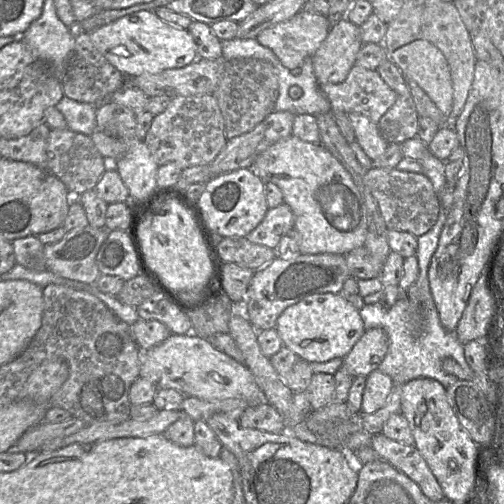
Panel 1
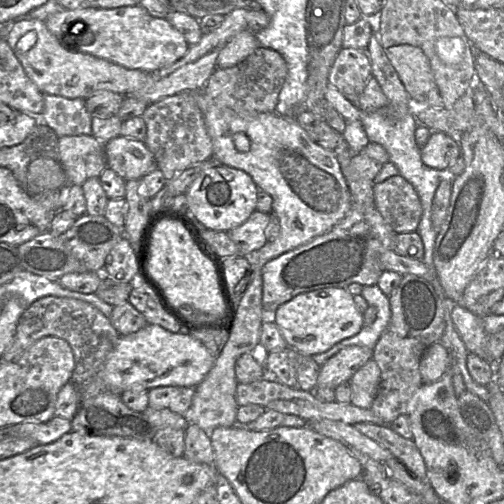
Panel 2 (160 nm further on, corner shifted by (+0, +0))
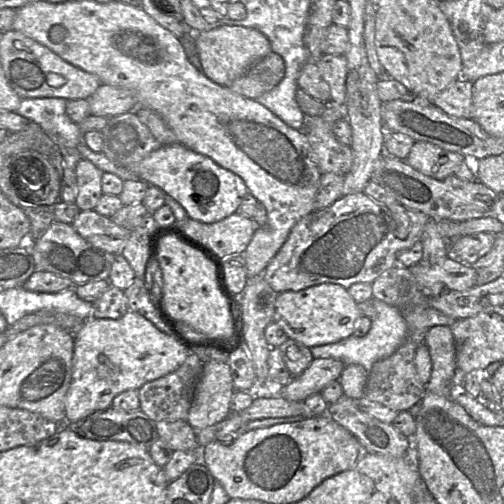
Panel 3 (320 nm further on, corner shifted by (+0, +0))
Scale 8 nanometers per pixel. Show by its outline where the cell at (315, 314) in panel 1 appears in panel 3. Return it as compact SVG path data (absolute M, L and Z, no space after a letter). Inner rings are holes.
M322 283L299 291L284 291L275 301L273 321L290 339L308 348L336 343L353 335L356 322L361 317L358 303L347 289L339 284Z

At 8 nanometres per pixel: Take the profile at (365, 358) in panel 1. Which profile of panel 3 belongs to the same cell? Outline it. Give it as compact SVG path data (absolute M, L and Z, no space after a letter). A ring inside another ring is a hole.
M334 358L313 359L309 367L285 385L280 395L293 402L303 402L309 396L320 393L330 382L338 380L345 363Z

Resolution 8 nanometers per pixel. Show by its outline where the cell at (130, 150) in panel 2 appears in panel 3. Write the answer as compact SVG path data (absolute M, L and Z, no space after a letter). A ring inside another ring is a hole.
M179 143L162 145L139 163L130 164L128 170L142 181L161 188L184 207L190 218L205 224L218 222L236 213L249 193L246 183L237 174Z

